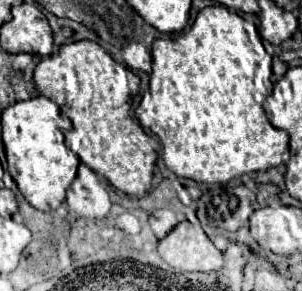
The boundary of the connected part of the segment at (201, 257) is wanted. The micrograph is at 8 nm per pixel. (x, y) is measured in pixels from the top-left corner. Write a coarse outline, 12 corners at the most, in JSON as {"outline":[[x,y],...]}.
{"outline":[[181,222],[157,246],[179,272],[217,272],[223,254]]}

